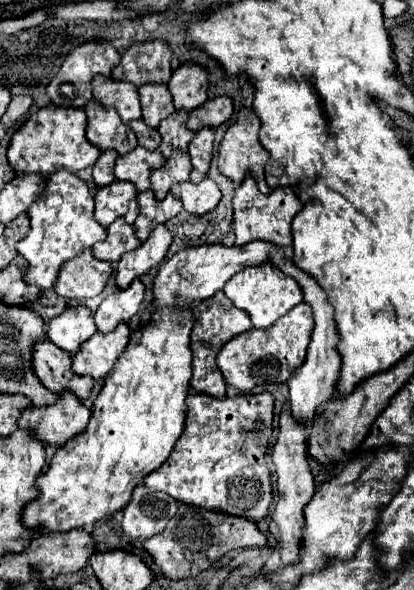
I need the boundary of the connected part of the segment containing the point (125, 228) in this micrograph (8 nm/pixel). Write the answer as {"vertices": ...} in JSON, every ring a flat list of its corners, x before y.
{"vertices":[[114,220,108,226,108,238,104,242,96,242,92,246,92,252,94,252,94,258,98,260,118,262,124,252,134,250,140,244,142,242,134,236,134,226,126,224,124,220]]}

